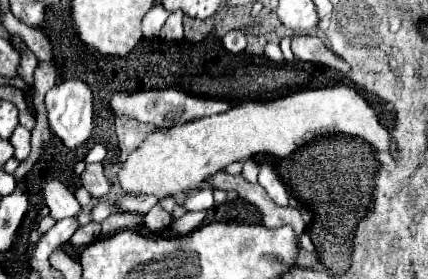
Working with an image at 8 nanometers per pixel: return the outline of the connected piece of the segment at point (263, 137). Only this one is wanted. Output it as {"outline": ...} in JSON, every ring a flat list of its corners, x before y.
{"outline":[[331,85,297,91,271,101,243,101,225,113,171,129,159,129,127,157,119,171,119,183,127,193,141,191,161,199,165,195,199,189,209,175,225,169,229,163,247,161,257,153,287,157,297,147,329,133,359,137,375,149,393,151,393,141,371,105,355,89,347,85]]}

